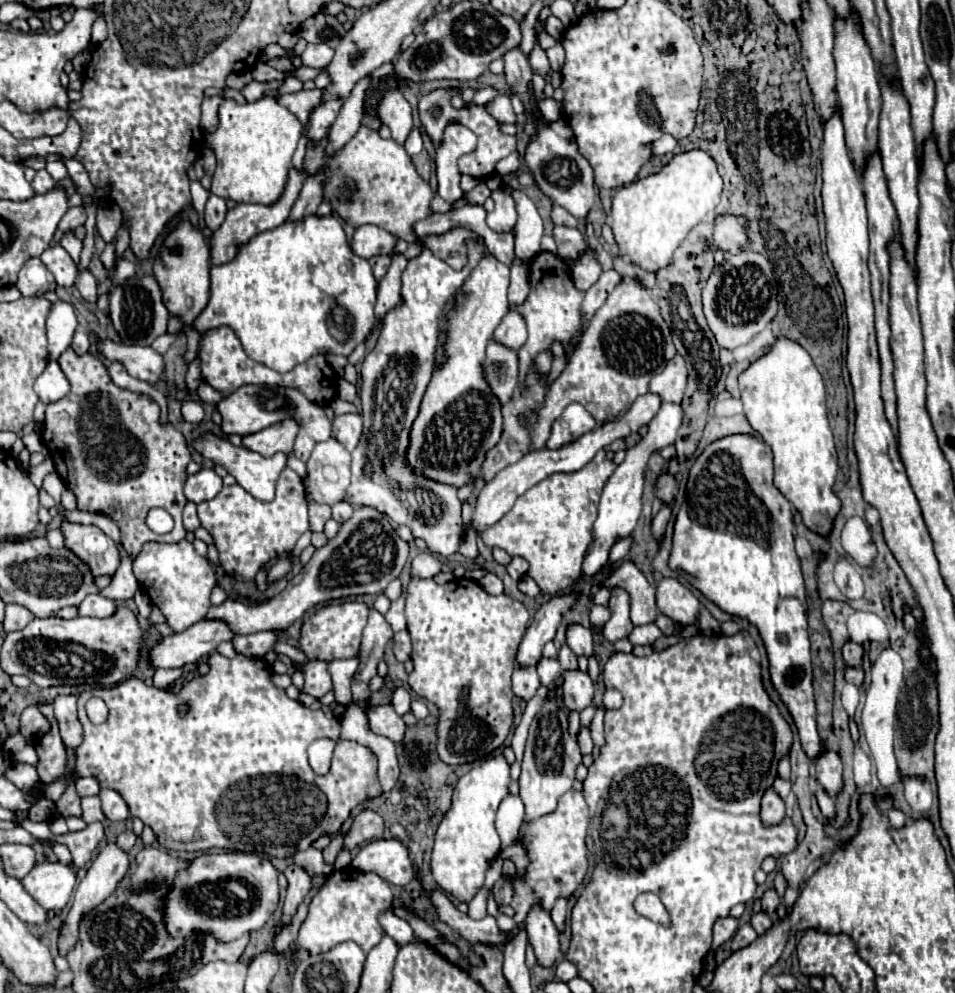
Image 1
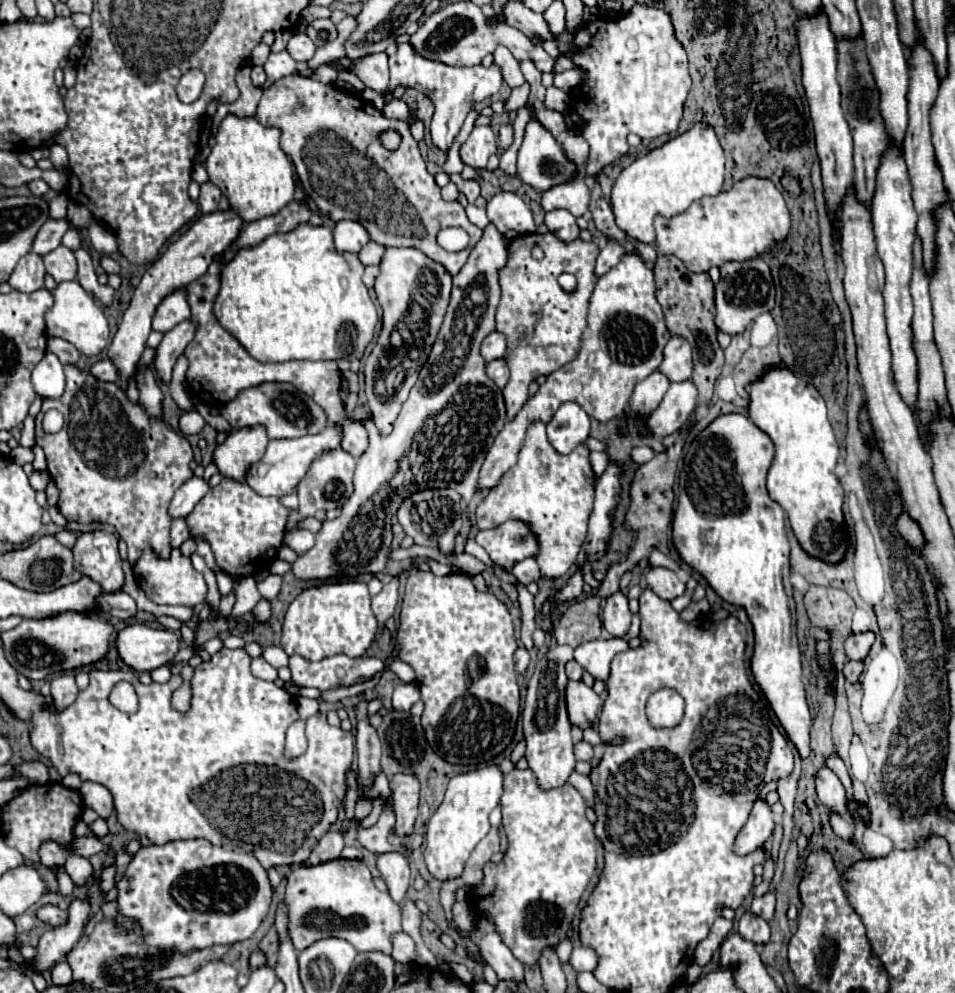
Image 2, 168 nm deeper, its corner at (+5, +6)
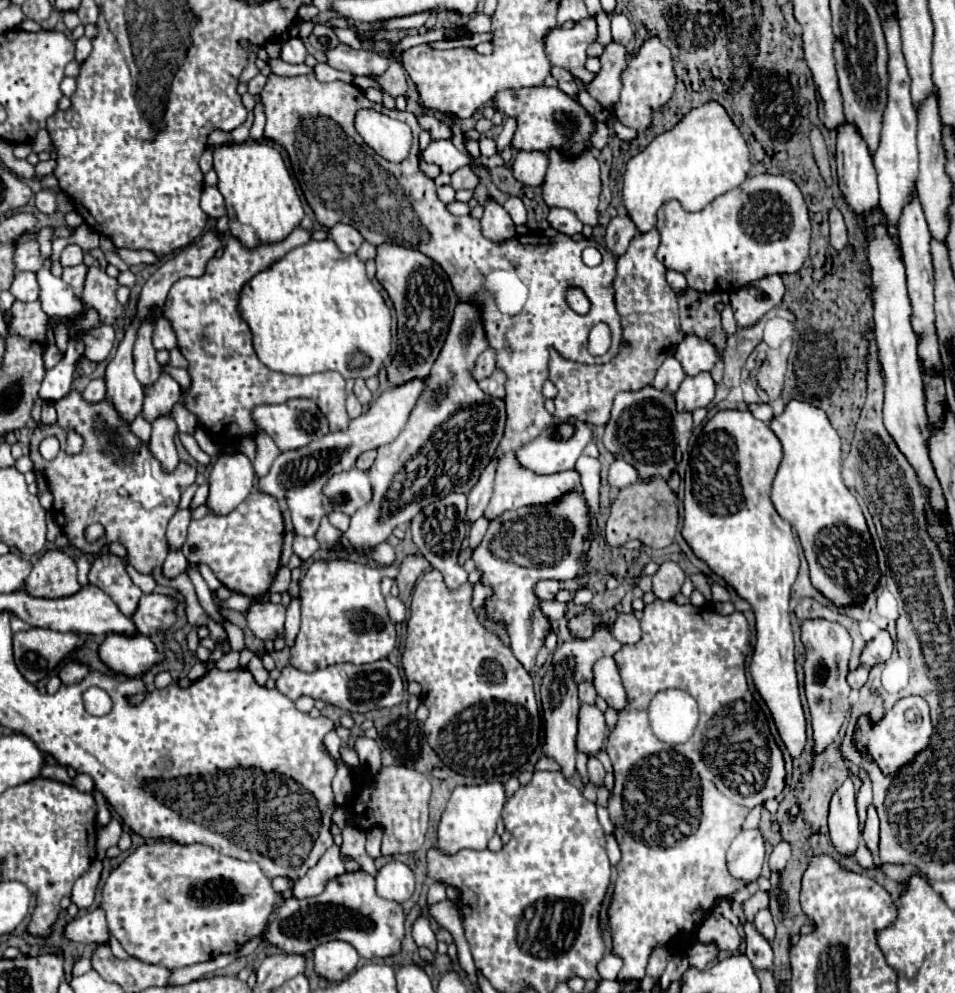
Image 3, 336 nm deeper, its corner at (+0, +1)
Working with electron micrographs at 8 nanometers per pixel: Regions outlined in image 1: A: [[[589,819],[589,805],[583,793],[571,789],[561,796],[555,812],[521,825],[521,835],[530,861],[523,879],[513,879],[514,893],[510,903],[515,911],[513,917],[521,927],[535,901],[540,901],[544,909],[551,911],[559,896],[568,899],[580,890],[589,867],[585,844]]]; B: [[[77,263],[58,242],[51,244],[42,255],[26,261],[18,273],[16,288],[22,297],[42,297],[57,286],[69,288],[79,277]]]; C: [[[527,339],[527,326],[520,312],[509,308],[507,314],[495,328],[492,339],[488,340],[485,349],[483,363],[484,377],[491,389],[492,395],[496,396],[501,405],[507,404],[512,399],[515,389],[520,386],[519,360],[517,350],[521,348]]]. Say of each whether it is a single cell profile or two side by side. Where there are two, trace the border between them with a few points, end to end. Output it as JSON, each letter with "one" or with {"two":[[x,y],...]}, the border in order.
{"A":"one","B":{"two":[[39,256],[39,259],[52,275],[52,279],[58,285]]},"C":{"two":[[492,337],[504,345],[516,351]]}}

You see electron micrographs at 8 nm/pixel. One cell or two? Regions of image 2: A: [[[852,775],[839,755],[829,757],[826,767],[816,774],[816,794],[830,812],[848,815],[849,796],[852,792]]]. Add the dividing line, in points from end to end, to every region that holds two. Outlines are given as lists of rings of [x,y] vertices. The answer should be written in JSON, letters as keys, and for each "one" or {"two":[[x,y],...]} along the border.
{"A":{"two":[[826,767],[836,775],[849,795]]}}

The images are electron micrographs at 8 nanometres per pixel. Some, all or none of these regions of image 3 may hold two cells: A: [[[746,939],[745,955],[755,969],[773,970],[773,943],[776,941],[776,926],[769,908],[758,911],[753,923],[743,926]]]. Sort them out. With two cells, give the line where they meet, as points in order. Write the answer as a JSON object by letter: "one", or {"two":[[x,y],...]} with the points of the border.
{"A":{"two":[[753,923],[755,928],[772,943]]}}

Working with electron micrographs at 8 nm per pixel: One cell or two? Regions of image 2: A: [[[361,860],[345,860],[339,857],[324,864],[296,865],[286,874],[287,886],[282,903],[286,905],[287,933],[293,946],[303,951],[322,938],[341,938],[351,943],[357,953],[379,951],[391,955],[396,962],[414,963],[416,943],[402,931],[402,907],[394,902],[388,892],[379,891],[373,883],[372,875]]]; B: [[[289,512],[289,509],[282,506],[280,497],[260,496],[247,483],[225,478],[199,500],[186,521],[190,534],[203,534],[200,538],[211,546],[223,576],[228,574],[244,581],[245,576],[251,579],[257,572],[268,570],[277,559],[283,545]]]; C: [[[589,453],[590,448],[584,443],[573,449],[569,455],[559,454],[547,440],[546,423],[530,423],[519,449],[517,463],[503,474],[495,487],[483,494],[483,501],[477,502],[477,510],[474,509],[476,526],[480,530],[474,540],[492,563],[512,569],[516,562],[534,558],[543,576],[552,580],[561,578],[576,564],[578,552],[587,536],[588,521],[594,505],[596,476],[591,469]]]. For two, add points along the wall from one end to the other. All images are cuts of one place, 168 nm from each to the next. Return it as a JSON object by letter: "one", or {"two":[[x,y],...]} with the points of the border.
{"A":{"two":[[402,931],[397,932],[391,938],[391,954]]},"B":"one","C":{"two":[[480,530],[494,527],[510,518],[524,521],[538,542],[539,549],[535,557]]}}

